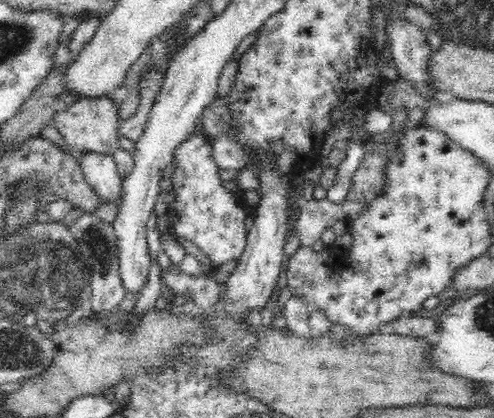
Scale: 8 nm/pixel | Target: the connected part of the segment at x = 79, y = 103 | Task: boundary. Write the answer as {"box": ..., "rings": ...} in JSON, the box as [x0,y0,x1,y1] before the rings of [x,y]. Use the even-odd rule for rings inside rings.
{"box":[53,97,119,155],"rings":[[[83,97],[53,116],[59,132],[75,150],[111,155],[119,148],[119,105],[109,97]]]}

